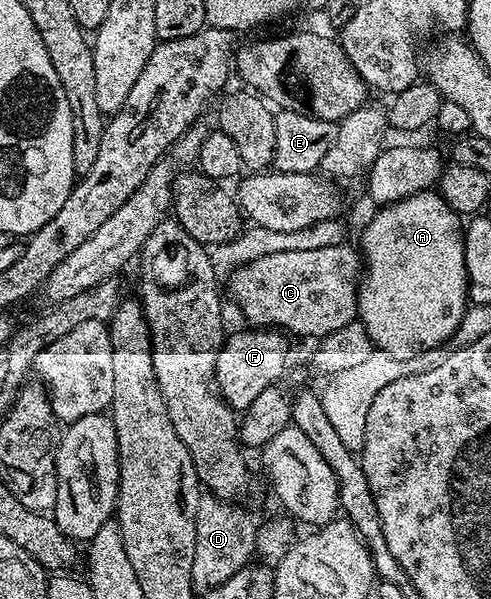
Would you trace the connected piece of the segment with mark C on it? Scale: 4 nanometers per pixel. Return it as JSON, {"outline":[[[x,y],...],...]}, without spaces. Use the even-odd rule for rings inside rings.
{"outline":[[[350,245],[328,249],[300,249],[292,253],[268,253],[257,255],[247,263],[234,268],[228,276],[230,295],[238,302],[242,315],[254,329],[277,329],[291,336],[303,335],[306,339],[321,341],[325,335],[344,329],[344,325],[355,322],[358,314],[359,280],[364,272],[363,257]]]}

